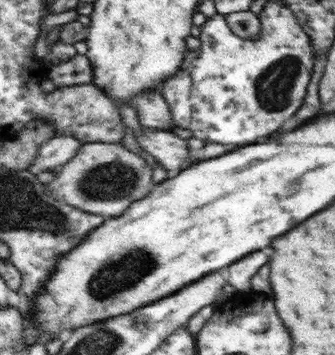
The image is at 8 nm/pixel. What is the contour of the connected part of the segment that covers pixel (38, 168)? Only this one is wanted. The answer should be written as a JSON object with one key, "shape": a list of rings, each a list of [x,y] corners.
{"shape":[[[57,134],[51,140],[43,143],[39,154],[28,168],[27,172],[42,176],[51,169],[56,170],[67,164],[82,149],[83,142],[69,134]]]}

